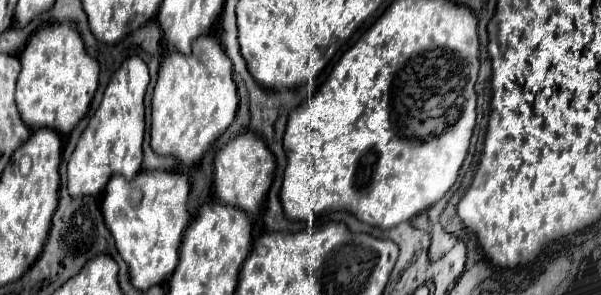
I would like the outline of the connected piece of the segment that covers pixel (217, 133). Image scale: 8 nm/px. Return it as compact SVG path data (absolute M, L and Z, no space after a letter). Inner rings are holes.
M201 35L191 55L165 55L153 93L151 147L157 155L171 155L183 167L201 161L207 149L227 131L239 105L233 65L213 35Z

